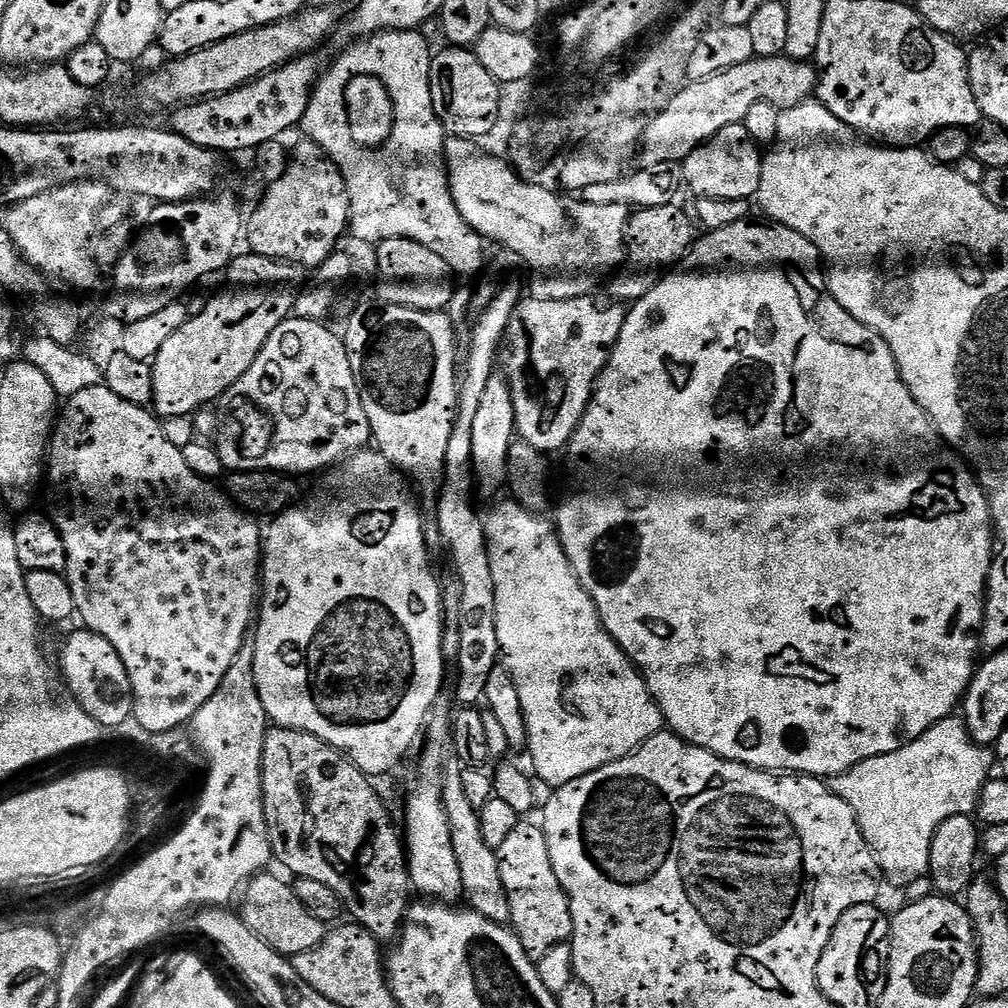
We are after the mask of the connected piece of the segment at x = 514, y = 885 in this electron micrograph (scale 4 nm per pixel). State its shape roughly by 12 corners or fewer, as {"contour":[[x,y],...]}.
{"contour":[[539,823],[498,846],[511,927],[539,962],[572,938]]}

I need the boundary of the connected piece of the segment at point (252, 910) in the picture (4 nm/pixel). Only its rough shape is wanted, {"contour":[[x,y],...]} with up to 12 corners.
{"contour":[[265,870],[242,892],[242,918],[289,958],[324,941],[291,883]]}

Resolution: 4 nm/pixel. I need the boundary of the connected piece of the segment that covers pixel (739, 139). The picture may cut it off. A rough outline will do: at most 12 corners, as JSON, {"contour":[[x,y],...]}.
{"contour":[[743,123],[684,159],[697,197],[752,200],[765,159]]}

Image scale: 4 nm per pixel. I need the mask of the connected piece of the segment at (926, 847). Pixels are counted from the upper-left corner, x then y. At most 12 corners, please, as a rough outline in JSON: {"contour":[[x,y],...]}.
{"contour":[[963,719],[828,785],[885,881],[928,872],[947,818],[972,816],[993,749]]}

